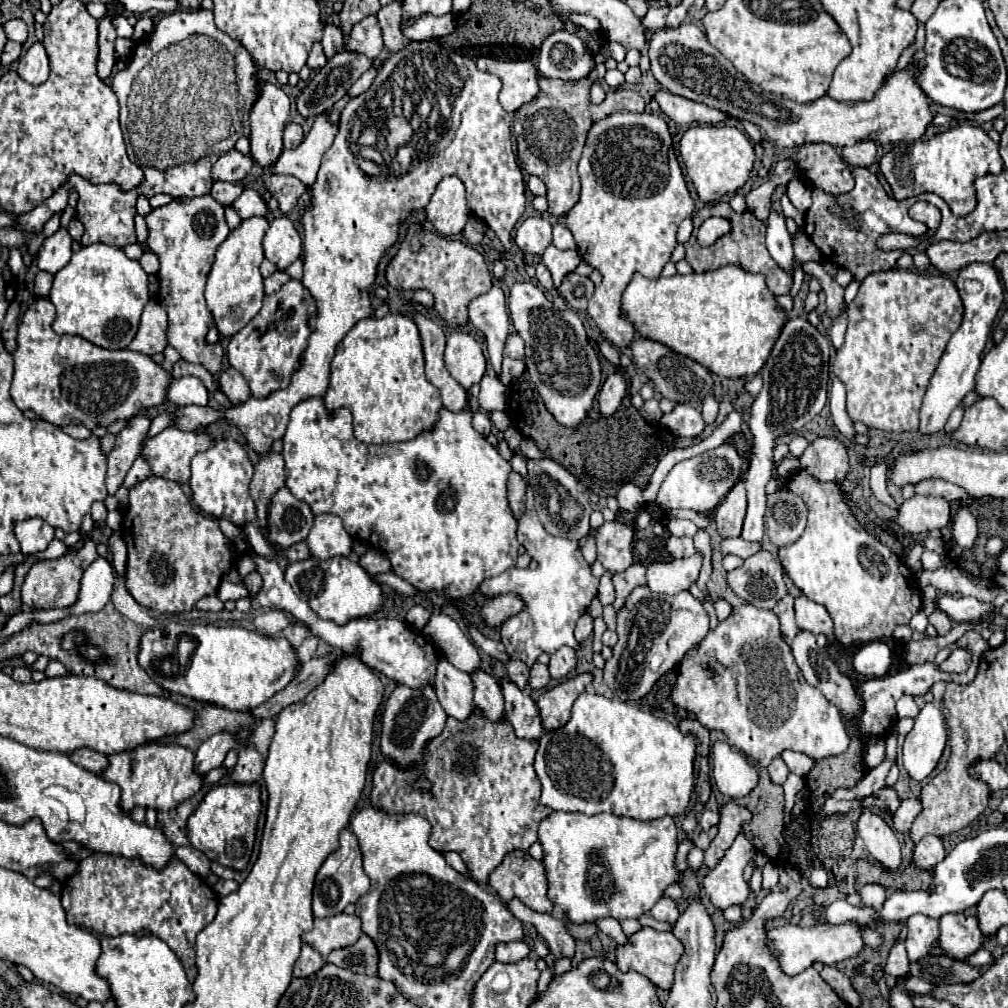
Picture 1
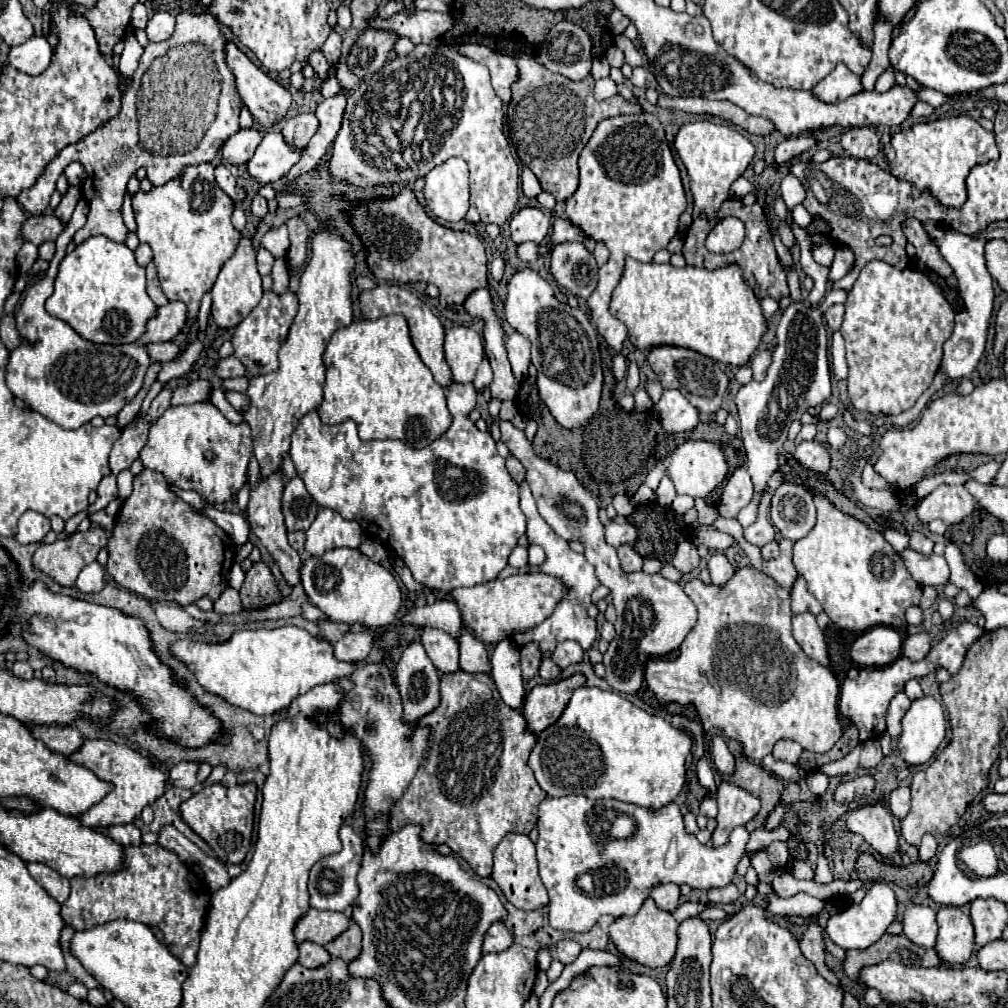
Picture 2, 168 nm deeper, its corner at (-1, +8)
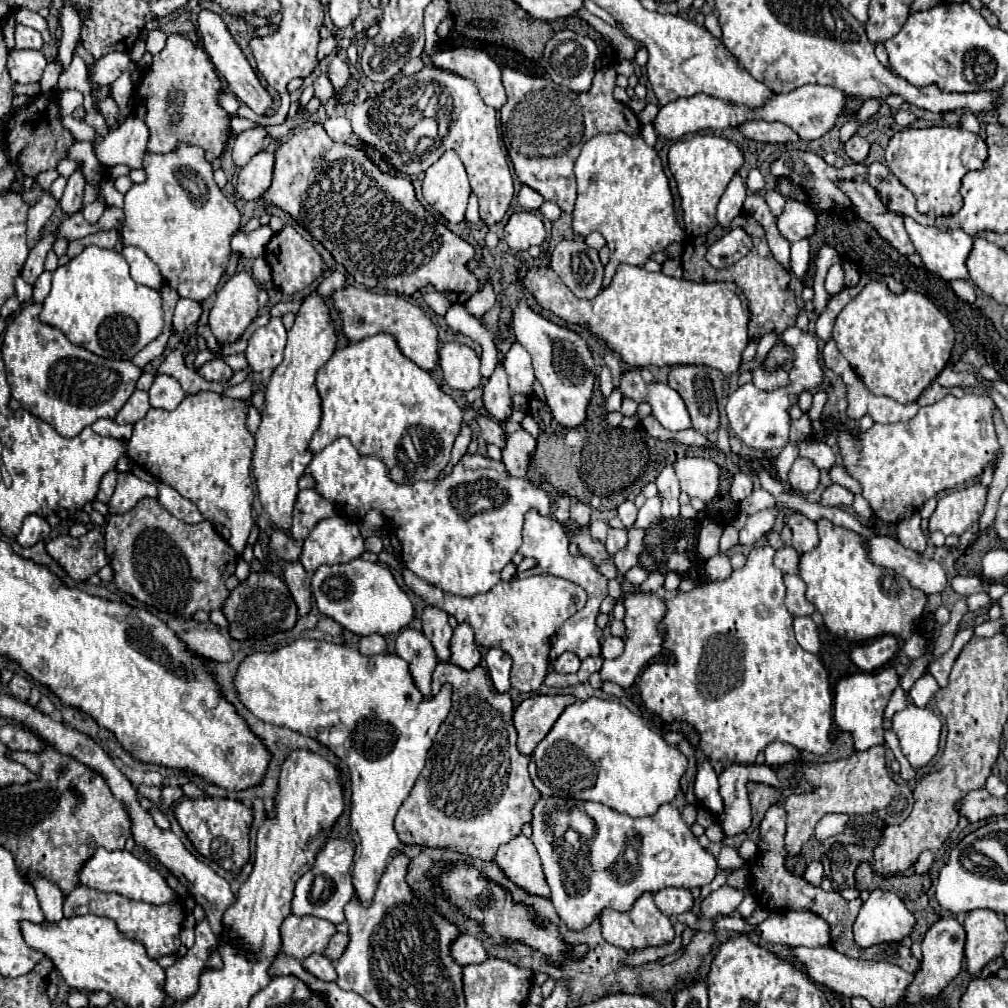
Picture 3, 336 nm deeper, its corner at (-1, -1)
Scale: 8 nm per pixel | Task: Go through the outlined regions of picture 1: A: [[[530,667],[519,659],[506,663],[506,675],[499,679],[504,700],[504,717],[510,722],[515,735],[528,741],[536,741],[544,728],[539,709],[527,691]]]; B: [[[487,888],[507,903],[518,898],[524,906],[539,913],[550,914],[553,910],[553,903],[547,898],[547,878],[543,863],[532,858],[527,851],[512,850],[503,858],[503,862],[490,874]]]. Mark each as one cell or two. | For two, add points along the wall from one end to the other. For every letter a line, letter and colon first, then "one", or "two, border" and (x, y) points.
A: two, border (507, 674), (516, 685), (526, 691)
B: one

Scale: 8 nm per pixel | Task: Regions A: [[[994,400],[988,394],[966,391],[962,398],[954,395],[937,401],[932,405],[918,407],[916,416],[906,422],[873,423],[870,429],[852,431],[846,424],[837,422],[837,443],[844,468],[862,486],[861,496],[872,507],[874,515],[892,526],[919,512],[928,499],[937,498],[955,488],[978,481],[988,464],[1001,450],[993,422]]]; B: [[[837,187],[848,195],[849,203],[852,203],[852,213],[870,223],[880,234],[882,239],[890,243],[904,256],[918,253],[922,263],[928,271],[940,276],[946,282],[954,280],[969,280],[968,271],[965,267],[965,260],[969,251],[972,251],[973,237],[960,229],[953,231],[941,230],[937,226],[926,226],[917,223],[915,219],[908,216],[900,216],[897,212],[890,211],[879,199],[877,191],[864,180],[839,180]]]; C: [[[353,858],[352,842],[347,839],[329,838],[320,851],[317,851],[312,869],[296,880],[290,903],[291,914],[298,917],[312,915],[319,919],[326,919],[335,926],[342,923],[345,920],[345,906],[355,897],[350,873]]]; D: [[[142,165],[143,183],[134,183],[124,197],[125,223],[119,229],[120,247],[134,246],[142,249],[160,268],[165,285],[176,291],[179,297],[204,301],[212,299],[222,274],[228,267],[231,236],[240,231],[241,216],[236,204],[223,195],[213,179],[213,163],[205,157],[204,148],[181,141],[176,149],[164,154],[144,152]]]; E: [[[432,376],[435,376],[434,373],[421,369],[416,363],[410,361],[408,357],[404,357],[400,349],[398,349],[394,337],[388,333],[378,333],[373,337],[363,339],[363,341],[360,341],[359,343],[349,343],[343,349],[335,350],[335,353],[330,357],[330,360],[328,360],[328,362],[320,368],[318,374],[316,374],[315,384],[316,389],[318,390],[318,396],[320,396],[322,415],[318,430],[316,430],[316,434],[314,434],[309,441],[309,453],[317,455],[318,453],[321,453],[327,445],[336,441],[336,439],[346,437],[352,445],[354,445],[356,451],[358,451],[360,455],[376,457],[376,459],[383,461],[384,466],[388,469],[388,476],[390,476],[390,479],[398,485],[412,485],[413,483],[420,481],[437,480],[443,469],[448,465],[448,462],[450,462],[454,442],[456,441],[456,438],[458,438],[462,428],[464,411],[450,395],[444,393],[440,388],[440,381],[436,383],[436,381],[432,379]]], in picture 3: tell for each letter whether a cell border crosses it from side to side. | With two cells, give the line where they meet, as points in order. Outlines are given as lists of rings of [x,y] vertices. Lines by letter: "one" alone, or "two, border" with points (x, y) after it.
A: one
B: two, border (903, 216), (905, 232), (915, 251)
C: one
D: one
E: one

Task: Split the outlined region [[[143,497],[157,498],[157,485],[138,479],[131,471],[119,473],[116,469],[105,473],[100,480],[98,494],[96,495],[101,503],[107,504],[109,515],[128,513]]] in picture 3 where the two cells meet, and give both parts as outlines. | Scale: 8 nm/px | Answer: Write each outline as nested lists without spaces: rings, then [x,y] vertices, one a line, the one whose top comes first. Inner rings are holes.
[[[112,469],[105,473],[102,480],[100,480],[99,490],[96,498],[100,500],[101,503],[107,504],[110,497],[112,497],[114,488],[116,488],[117,485],[118,475],[118,470]]]
[[[131,471],[119,473],[107,506],[109,515],[128,513],[143,497],[157,498],[157,485],[138,479]]]

